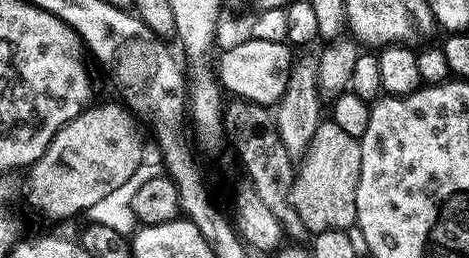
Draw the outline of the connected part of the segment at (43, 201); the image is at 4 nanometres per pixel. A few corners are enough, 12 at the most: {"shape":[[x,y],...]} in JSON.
{"shape":[[125,105],[87,106],[29,167],[30,202],[74,218],[144,162]]}

